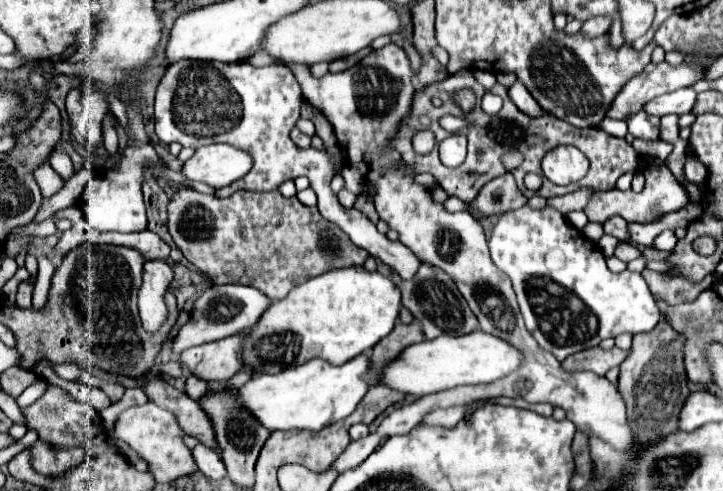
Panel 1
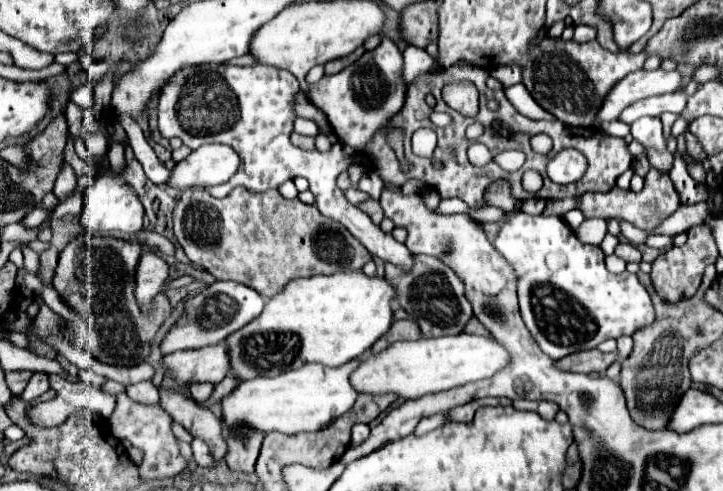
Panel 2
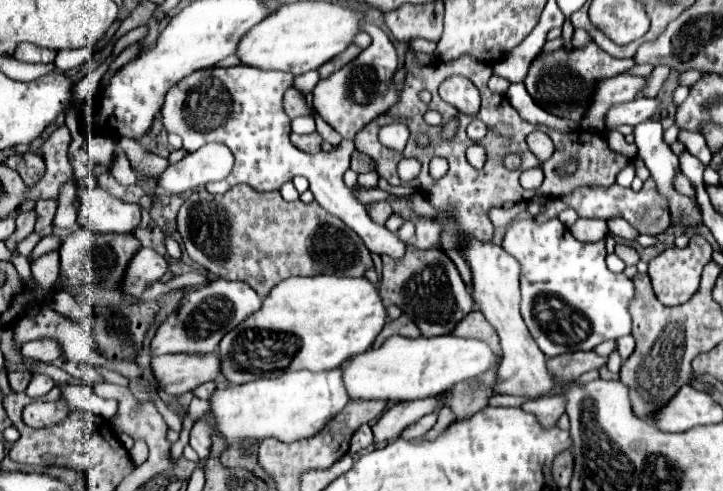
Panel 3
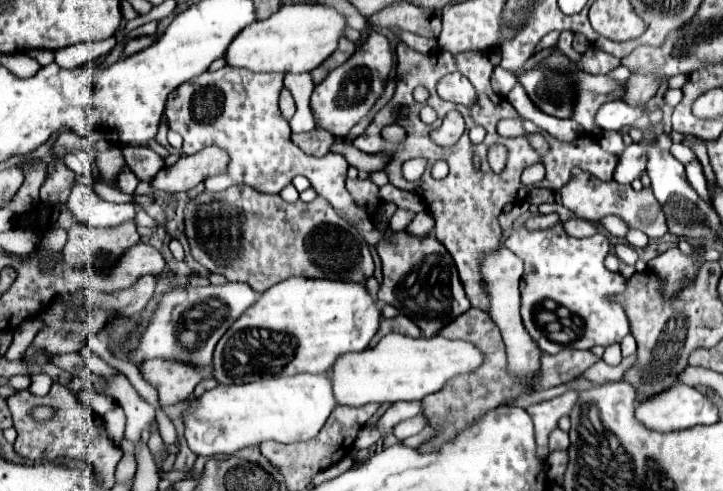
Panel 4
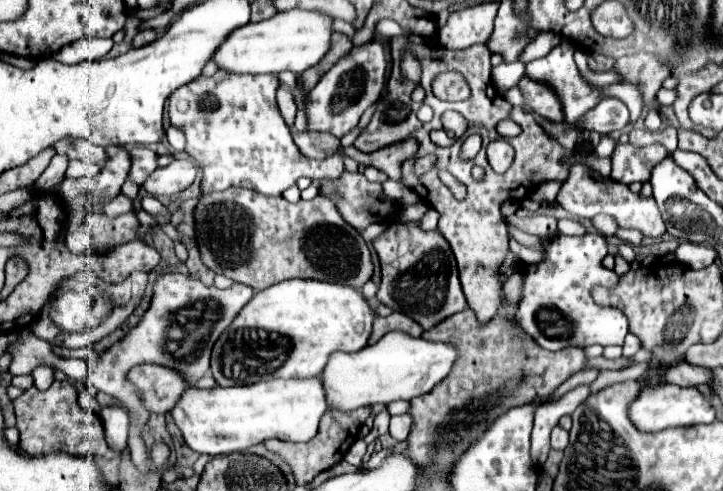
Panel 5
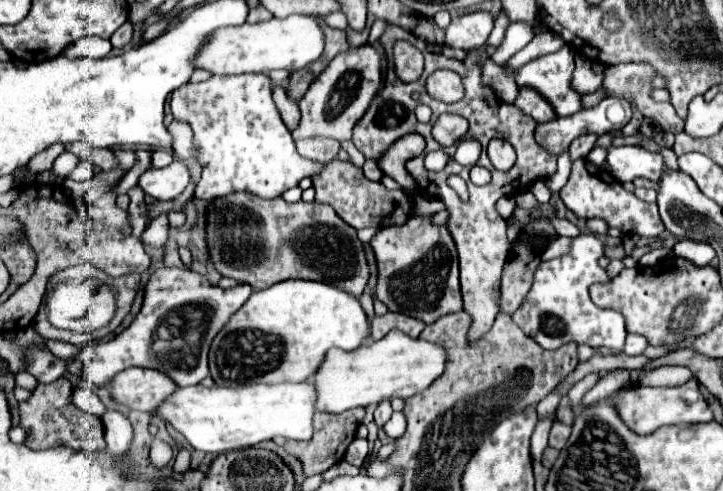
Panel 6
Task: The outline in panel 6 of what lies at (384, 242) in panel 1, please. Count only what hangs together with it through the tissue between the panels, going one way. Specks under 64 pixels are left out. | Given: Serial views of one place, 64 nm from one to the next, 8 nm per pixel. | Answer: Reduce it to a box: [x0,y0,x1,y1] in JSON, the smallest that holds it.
[172,74,324,200]

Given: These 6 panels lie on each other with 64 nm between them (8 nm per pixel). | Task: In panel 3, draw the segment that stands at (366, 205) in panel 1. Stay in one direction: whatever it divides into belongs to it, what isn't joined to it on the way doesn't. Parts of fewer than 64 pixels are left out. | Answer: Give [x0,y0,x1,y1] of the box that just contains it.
[368,202,392,224]

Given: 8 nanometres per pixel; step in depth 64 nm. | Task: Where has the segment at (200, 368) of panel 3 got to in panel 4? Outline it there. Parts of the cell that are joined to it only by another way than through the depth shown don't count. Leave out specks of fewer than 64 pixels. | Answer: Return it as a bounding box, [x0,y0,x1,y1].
[140,358,212,408]

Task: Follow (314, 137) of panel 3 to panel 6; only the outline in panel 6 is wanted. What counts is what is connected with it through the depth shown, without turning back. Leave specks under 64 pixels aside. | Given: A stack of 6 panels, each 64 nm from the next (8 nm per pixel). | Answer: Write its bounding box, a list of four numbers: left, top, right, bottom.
[296,138,340,164]

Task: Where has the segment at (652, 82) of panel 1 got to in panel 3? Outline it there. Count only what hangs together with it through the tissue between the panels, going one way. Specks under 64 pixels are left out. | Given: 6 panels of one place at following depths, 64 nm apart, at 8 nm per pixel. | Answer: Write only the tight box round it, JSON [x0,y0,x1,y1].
[582,76,646,132]

